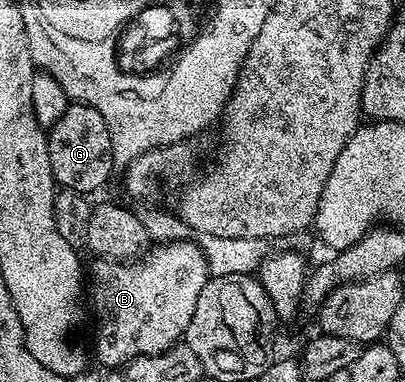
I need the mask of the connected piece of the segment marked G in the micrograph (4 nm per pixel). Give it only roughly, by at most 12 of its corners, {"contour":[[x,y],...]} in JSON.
{"contour":[[72,102],[46,136],[60,188],[106,185],[115,162],[105,117]]}

